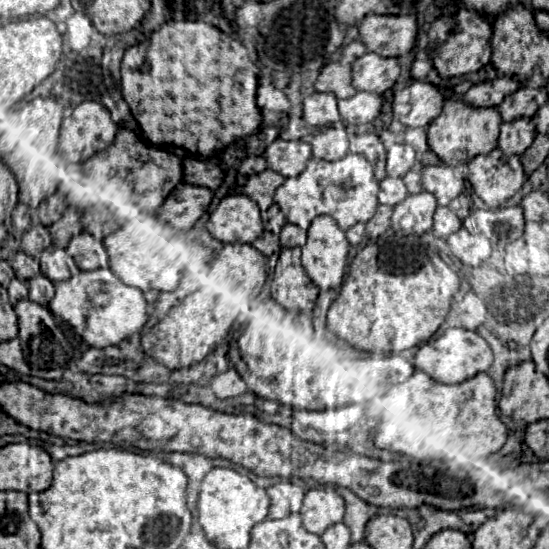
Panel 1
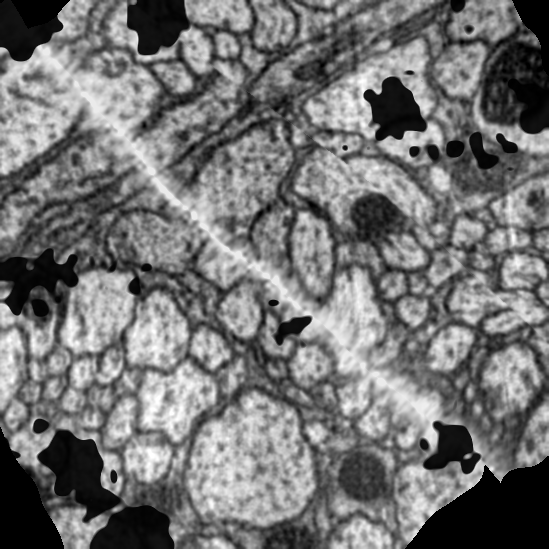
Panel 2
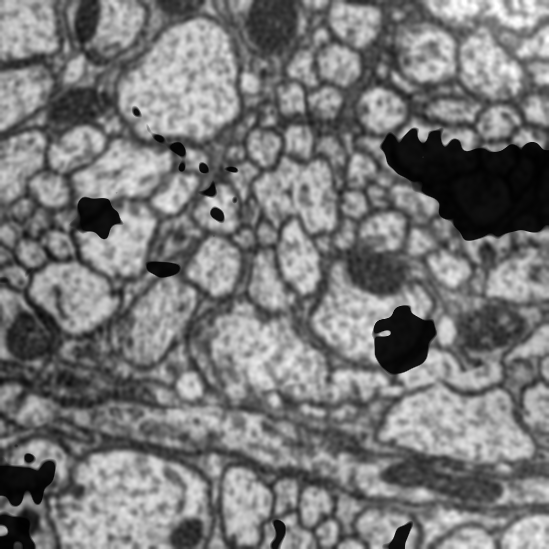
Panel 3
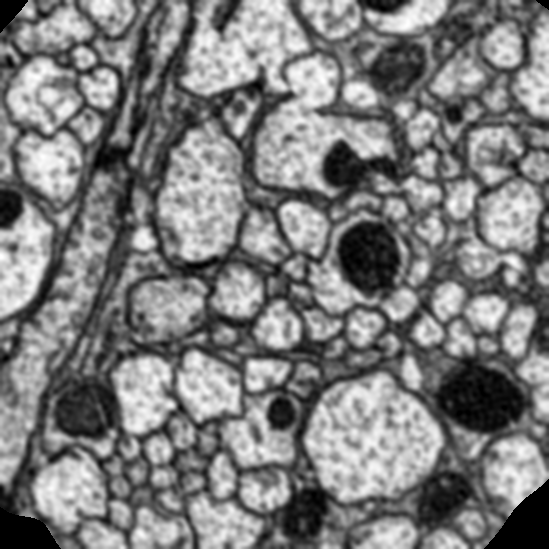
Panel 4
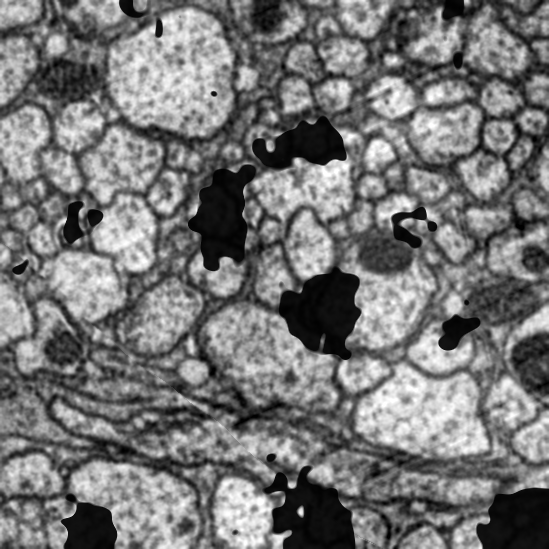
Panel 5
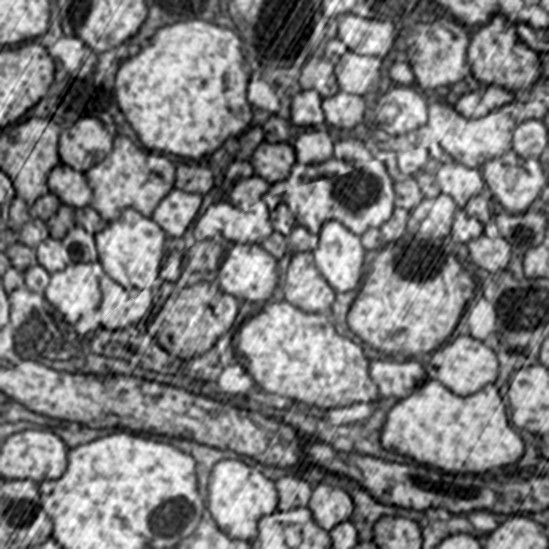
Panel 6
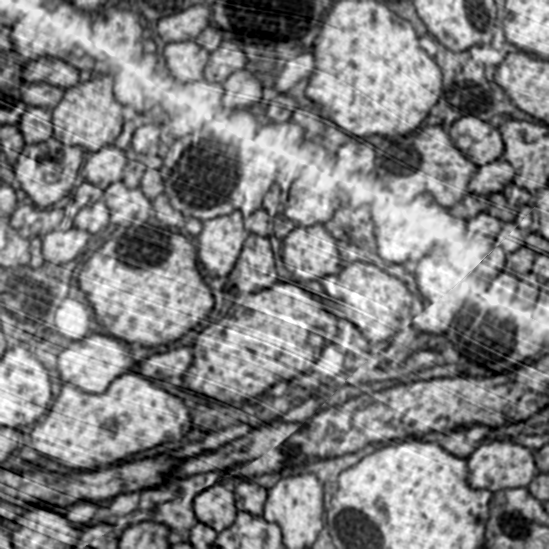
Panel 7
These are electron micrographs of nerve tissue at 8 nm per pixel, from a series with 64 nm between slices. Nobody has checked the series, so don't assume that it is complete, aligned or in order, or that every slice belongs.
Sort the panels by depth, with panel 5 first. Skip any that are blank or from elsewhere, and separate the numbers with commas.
5, 2, 3, 1, 6, 4, 7

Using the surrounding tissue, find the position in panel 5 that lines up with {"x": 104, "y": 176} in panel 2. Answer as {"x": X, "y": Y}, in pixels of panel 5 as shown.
{"x": 182, "y": 419}

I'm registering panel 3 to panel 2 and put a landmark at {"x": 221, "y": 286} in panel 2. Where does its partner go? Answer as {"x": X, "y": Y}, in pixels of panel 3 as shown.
{"x": 206, "y": 238}

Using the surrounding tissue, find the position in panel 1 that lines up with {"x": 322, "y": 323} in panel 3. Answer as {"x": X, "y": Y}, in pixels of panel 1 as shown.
{"x": 337, "y": 315}

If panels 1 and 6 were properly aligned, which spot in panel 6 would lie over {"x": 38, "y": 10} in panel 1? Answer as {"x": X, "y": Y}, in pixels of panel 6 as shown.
{"x": 26, "y": 38}

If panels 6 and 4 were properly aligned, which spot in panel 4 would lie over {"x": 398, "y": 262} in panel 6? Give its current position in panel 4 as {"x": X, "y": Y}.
{"x": 334, "y": 178}

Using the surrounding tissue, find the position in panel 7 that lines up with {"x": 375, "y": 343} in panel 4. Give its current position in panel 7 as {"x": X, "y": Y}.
{"x": 288, "y": 121}

